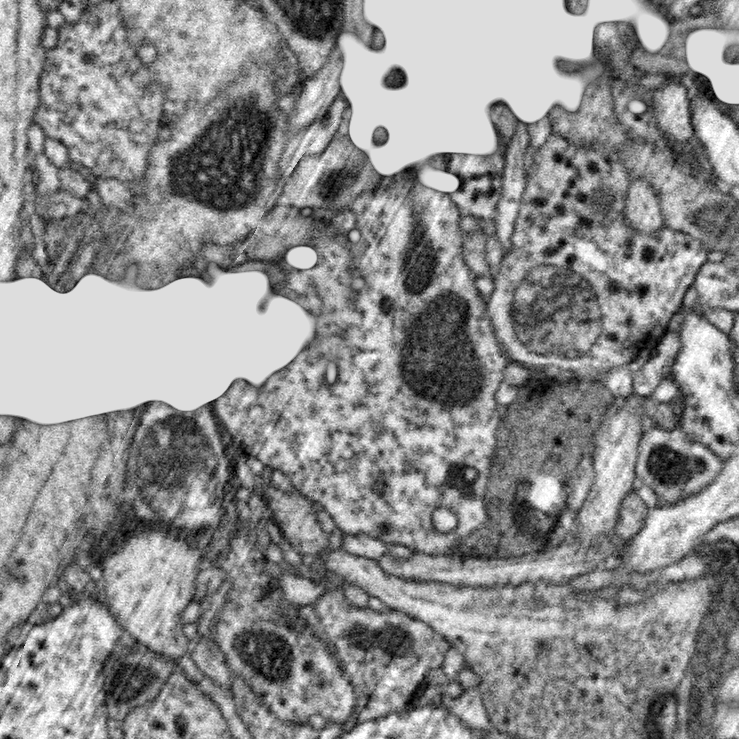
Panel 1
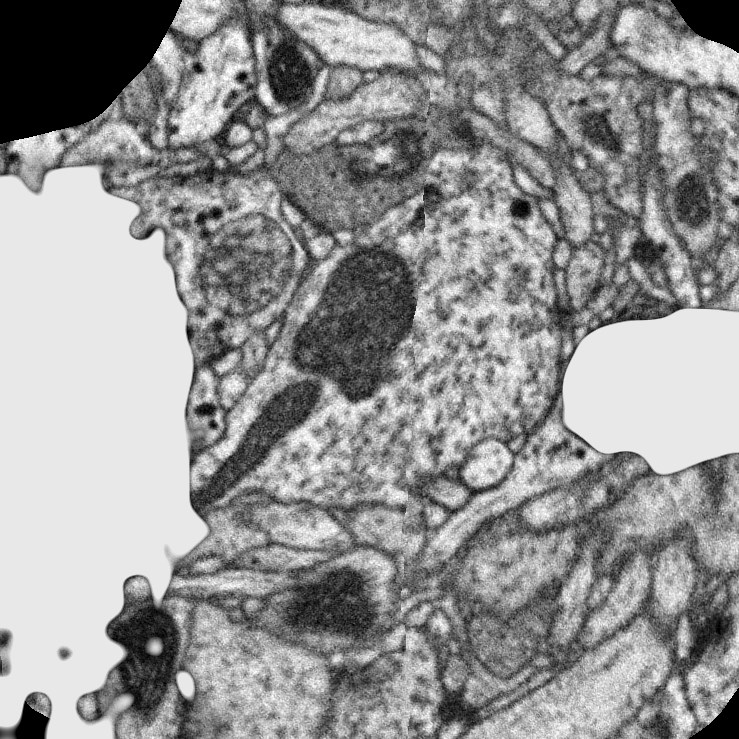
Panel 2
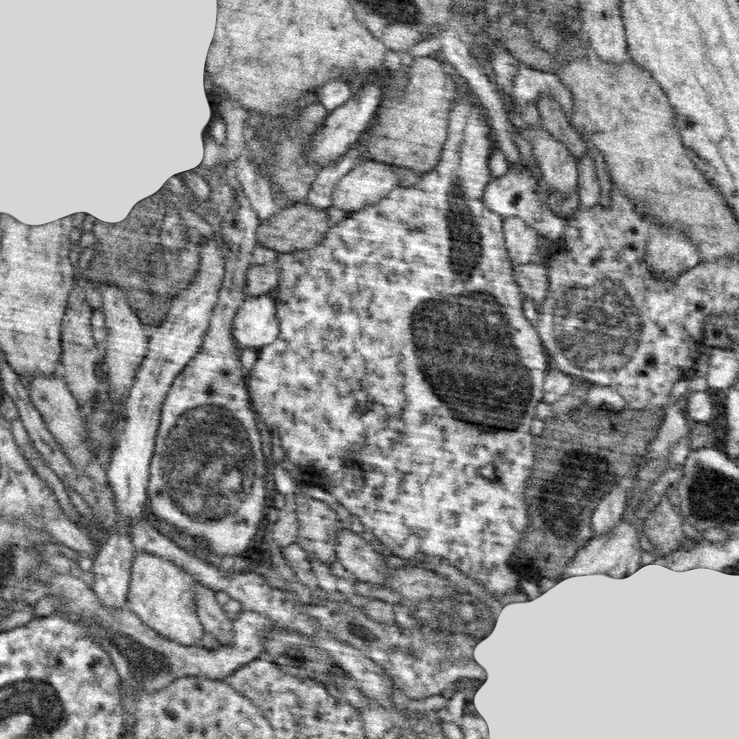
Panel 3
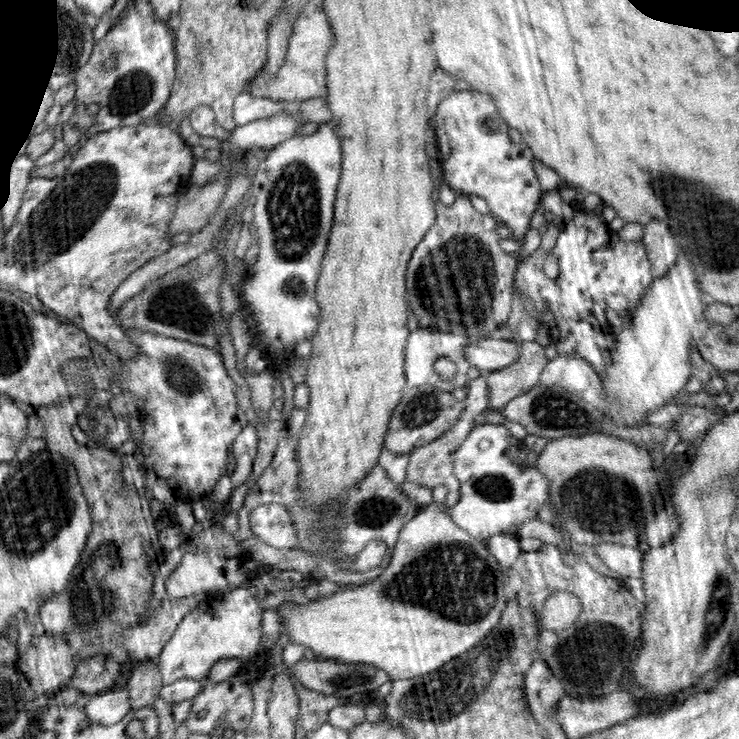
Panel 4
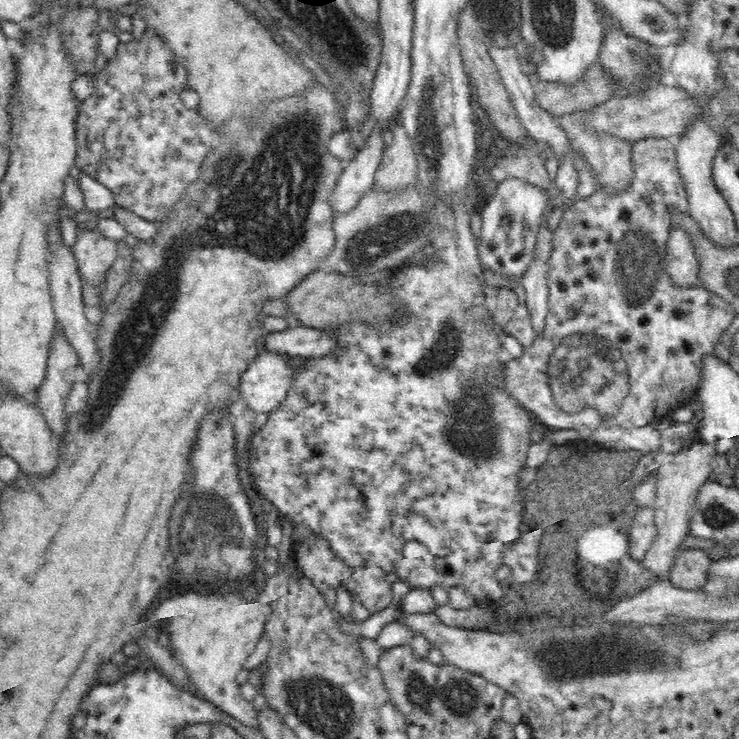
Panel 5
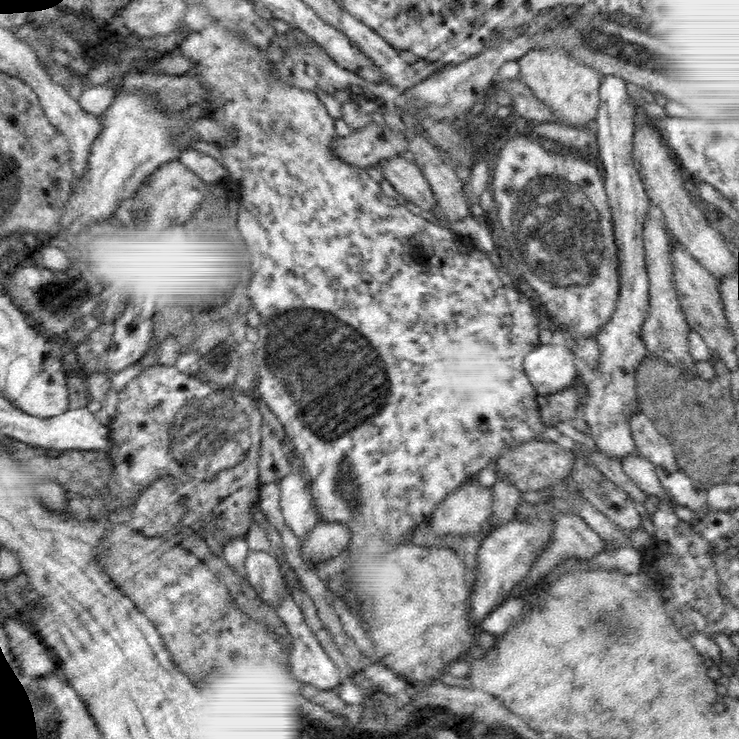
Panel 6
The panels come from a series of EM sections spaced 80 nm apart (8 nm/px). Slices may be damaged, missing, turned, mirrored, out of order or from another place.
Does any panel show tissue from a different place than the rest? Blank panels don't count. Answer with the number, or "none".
4

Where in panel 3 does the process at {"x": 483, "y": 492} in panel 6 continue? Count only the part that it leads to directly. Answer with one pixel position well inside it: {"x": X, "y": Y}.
{"x": 368, "y": 183}

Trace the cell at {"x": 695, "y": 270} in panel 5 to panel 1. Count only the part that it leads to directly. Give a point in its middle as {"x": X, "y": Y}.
{"x": 643, "y": 211}

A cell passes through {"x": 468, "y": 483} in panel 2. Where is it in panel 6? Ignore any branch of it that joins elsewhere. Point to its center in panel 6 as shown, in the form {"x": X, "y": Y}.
{"x": 550, "y": 367}

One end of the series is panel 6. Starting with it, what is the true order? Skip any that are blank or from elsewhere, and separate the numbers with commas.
6, 3, 2, 1, 5

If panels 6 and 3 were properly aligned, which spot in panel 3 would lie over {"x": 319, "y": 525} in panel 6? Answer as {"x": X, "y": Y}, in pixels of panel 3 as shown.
{"x": 497, "y": 212}

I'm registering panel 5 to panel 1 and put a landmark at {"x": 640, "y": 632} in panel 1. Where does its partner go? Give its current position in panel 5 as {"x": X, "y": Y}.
{"x": 700, "y": 686}

